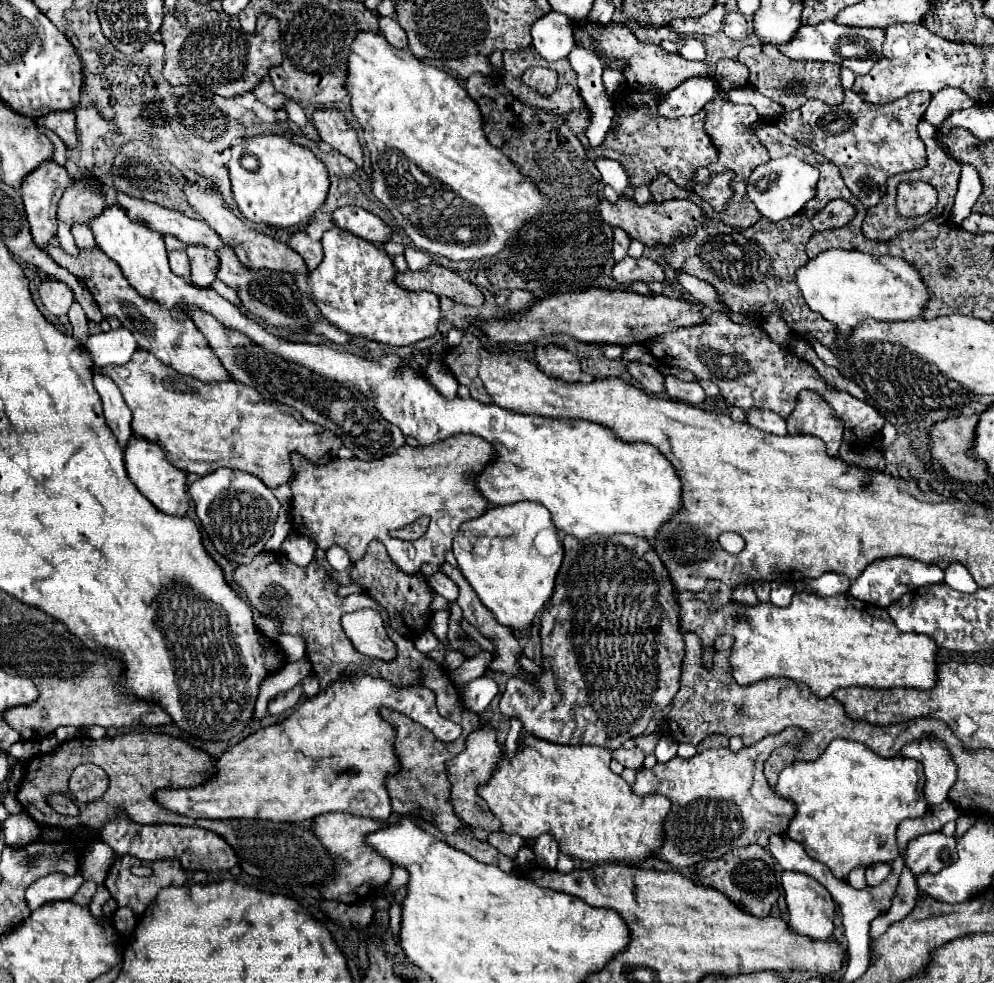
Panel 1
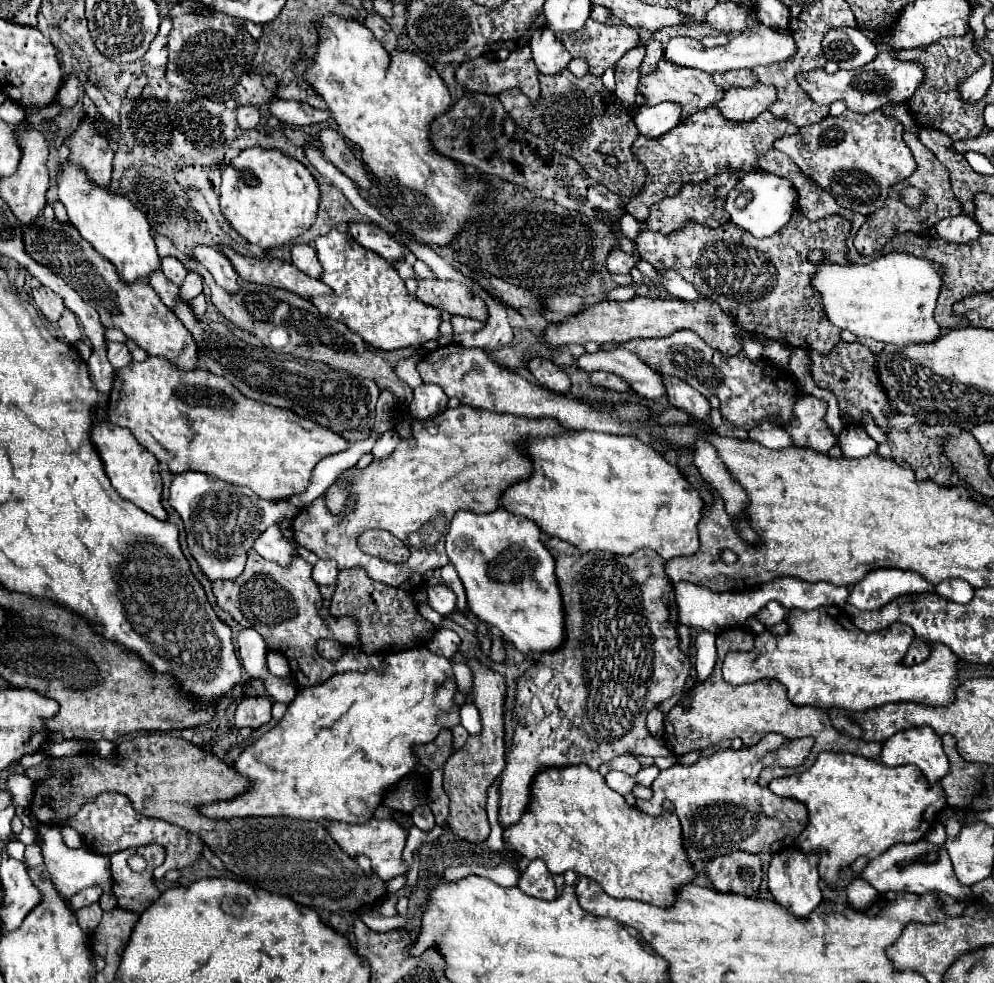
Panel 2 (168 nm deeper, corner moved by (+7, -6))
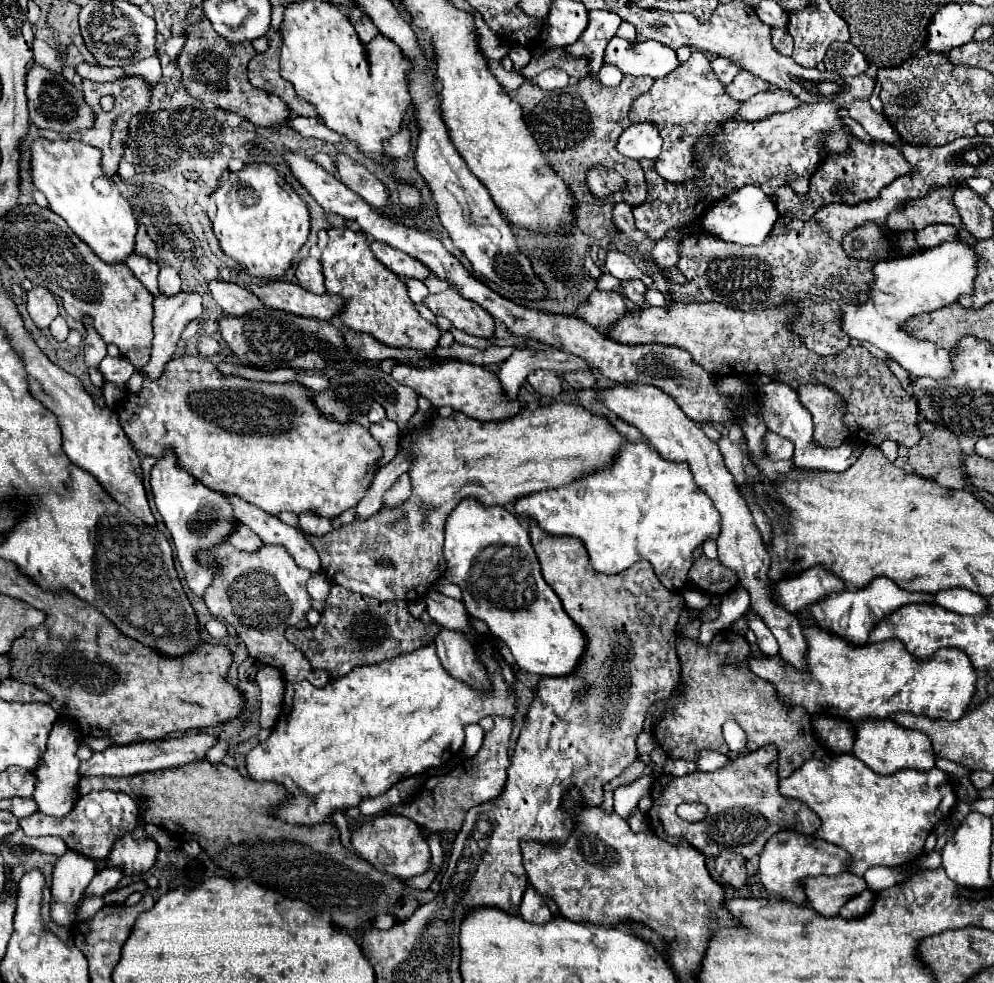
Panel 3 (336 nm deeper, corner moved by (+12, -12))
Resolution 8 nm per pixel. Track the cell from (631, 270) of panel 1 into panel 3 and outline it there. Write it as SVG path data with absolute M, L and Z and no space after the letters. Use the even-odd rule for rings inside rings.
M604 272L596 280L596 288L600 288L600 290L620 290L620 280L614 278L610 272Z

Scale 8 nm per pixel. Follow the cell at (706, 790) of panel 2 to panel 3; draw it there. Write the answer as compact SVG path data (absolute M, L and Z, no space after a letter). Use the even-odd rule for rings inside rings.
M766 744L754 752L748 754L740 754L736 756L730 764L714 770L714 772L692 772L686 776L668 776L662 774L662 780L656 780L654 788L652 788L652 798L654 804L648 810L648 820L650 820L650 828L656 836L676 844L680 838L688 840L698 852L702 852L704 856L718 856L724 850L730 852L738 852L742 854L746 860L750 860L752 856L760 856L760 852L764 850L764 844L776 834L776 832L784 832L784 830L796 830L802 836L812 836L818 826L820 826L820 818L800 800L790 800L780 796L778 792L778 750L774 744ZM682 802L700 802L708 808L708 814L704 820L700 822L686 822L676 814L676 806Z

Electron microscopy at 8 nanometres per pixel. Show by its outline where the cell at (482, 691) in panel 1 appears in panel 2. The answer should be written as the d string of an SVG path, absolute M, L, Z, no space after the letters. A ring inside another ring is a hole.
M463 704L461 706L461 724L471 736L481 734L481 718L479 718L475 704Z

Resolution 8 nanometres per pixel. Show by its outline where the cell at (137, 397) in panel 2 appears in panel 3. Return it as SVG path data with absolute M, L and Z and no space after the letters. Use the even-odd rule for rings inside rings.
M180 356L166 364L160 378L146 378L140 392L128 394L114 410L118 410L120 426L138 454L160 460L172 448L176 464L212 490L238 496L268 514L284 510L300 514L312 508L322 516L336 516L362 500L382 448L366 428L356 422L342 426L324 418L308 398L308 390L296 382L264 384L240 376L224 376L202 356Z

